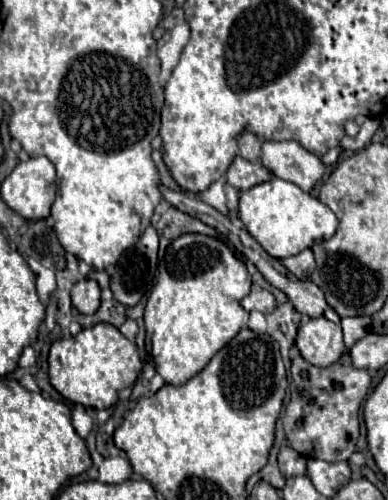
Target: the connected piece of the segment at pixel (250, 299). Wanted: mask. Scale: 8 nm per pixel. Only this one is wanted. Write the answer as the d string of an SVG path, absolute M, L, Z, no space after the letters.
M253 276L251 277L252 277L251 294L249 294L249 296L245 297L242 300L241 305L247 311L250 311L253 309L253 310L259 310L259 312L265 312L263 307L266 306L268 307L266 311L273 312L277 304L273 304L274 306L272 306L273 307L272 308L271 300L272 299L275 300L275 296L273 296L273 294L271 294L269 290L265 290L265 288L261 288L261 286L257 286L257 284L253 282Z

